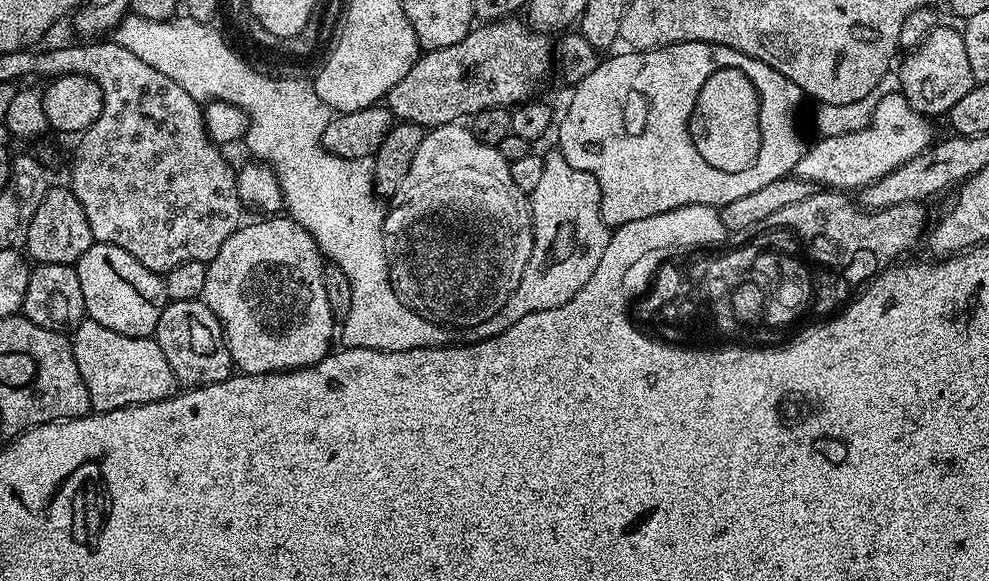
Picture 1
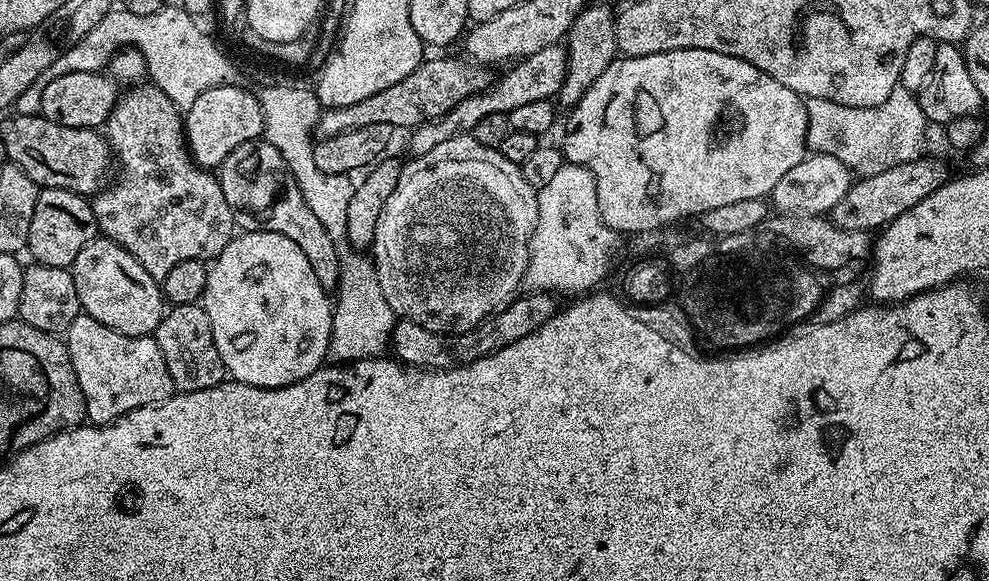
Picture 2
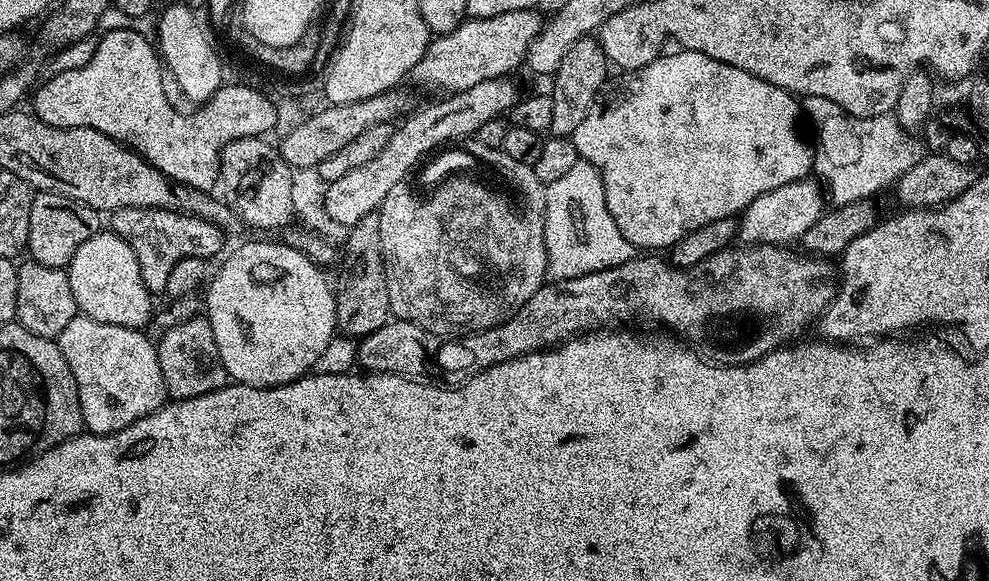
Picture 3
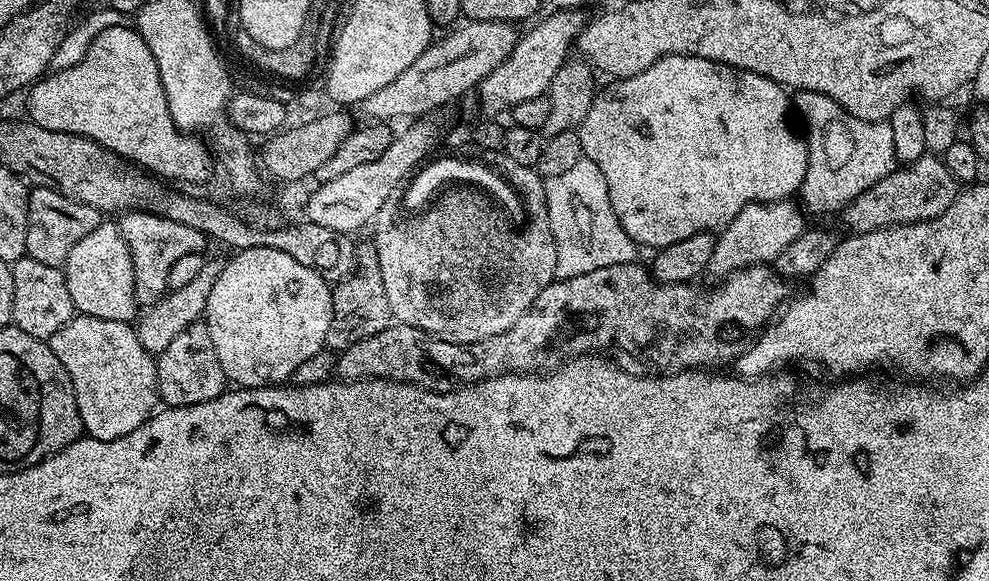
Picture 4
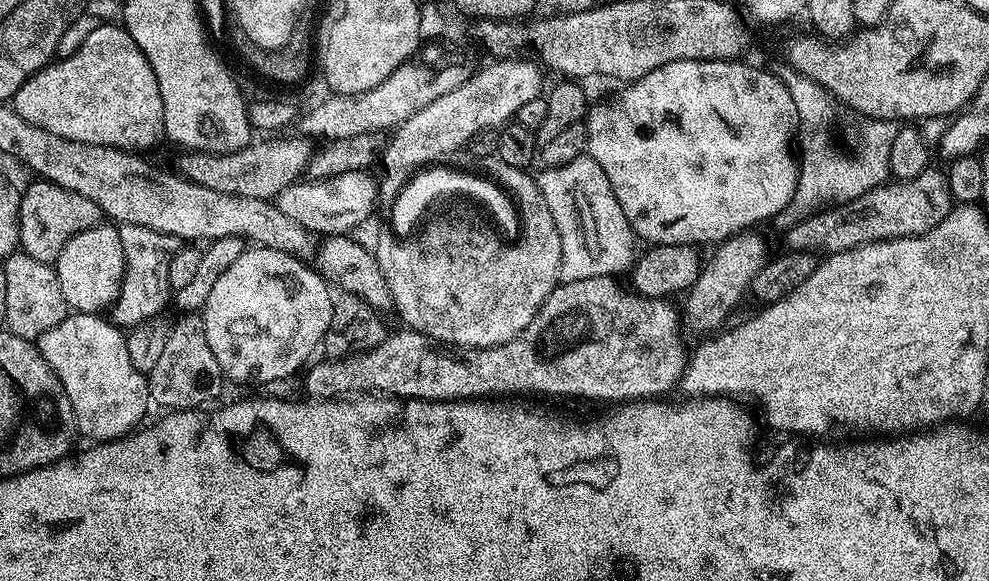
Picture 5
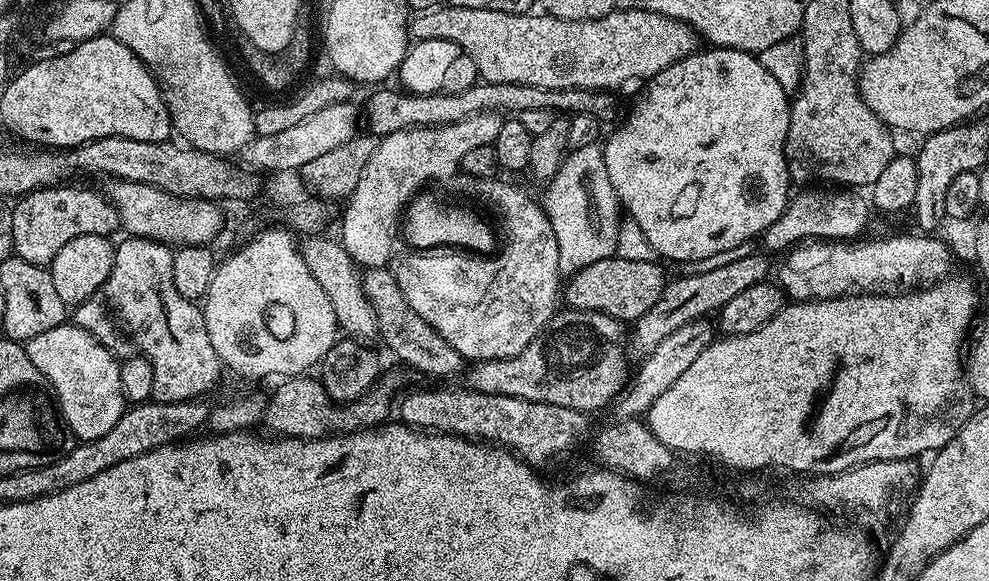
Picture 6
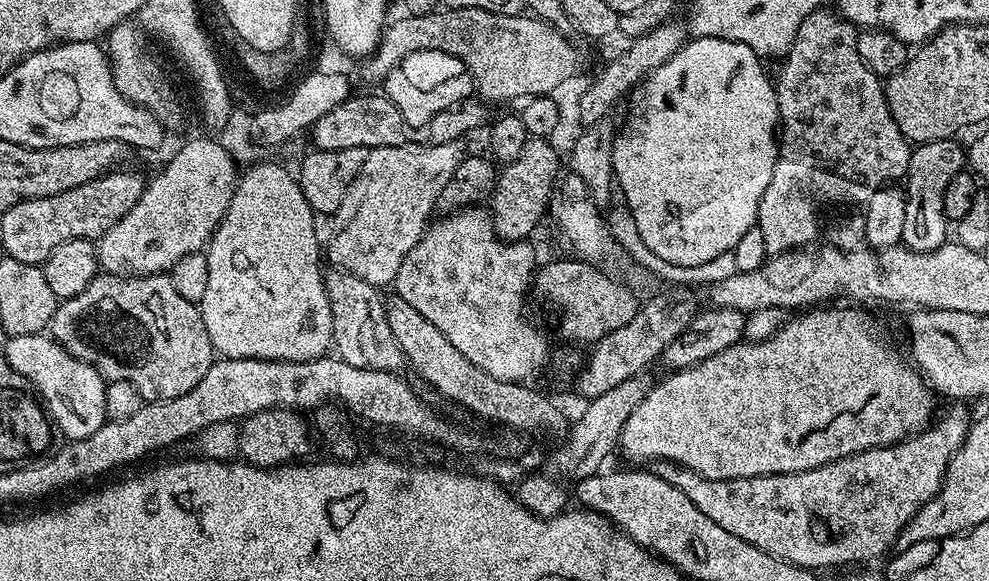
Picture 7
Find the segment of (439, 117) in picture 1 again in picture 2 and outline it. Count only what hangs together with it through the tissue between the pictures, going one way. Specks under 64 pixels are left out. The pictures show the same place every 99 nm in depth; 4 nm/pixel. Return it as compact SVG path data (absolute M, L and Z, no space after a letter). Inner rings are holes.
M440 54L437 60L425 59L402 82L394 82L386 90L378 90L378 94L370 94L370 98L362 98L362 102L353 102L350 106L324 108L319 113L315 135L319 139L334 138L334 134L342 134L346 130L356 130L358 126L370 124L391 124L393 129L411 130L418 124L433 120L436 116L446 114L462 102L472 92L481 92L492 83L494 76L487 67L467 59L459 60L456 56Z

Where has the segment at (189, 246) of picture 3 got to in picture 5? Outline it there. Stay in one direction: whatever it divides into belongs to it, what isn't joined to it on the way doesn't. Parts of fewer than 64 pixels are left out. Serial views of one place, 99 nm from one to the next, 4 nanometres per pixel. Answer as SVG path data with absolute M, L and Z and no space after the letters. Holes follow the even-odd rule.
M133 224L119 225L122 238L122 254L124 255L124 277L116 303L110 309L113 324L124 330L149 323L151 316L156 316L167 304L174 289L168 284L170 274L170 258L182 246L177 236L167 236L154 230L146 230Z

